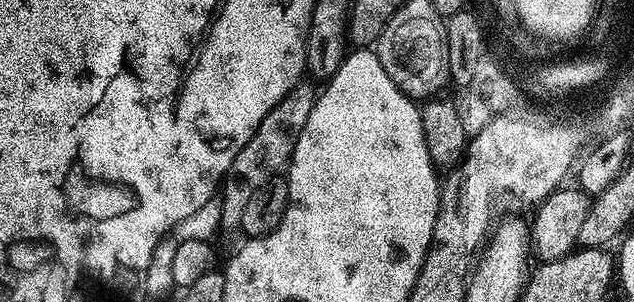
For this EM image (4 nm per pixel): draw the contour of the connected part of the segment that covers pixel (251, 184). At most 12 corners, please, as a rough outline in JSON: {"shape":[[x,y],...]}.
{"shape":[[296,85],[258,124],[221,187],[237,225],[256,189],[290,164],[315,106]]}

